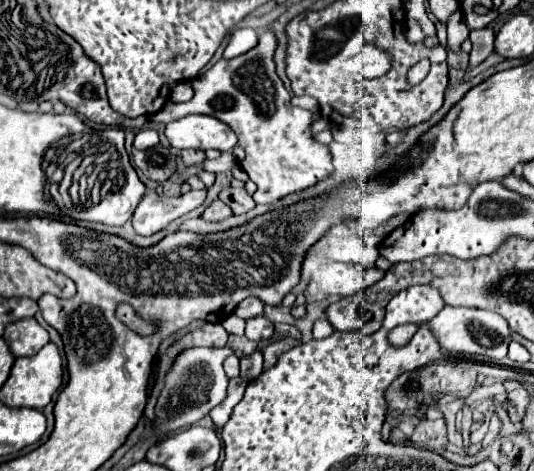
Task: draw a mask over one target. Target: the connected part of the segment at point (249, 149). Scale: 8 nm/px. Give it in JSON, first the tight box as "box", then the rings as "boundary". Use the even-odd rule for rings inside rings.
{"box":[150,29,334,203],"boundary":[[[270,29],[260,31],[256,47],[234,59],[220,59],[202,77],[192,79],[194,97],[190,101],[166,105],[160,113],[150,117],[150,121],[166,125],[166,121],[200,113],[212,115],[230,125],[238,135],[234,155],[246,169],[248,177],[258,185],[254,193],[256,203],[274,203],[294,191],[318,183],[334,169],[330,149],[320,149],[310,131],[314,113],[290,105],[290,93],[276,75],[276,47],[276,35]],[[278,97],[282,99],[280,103]]]}

